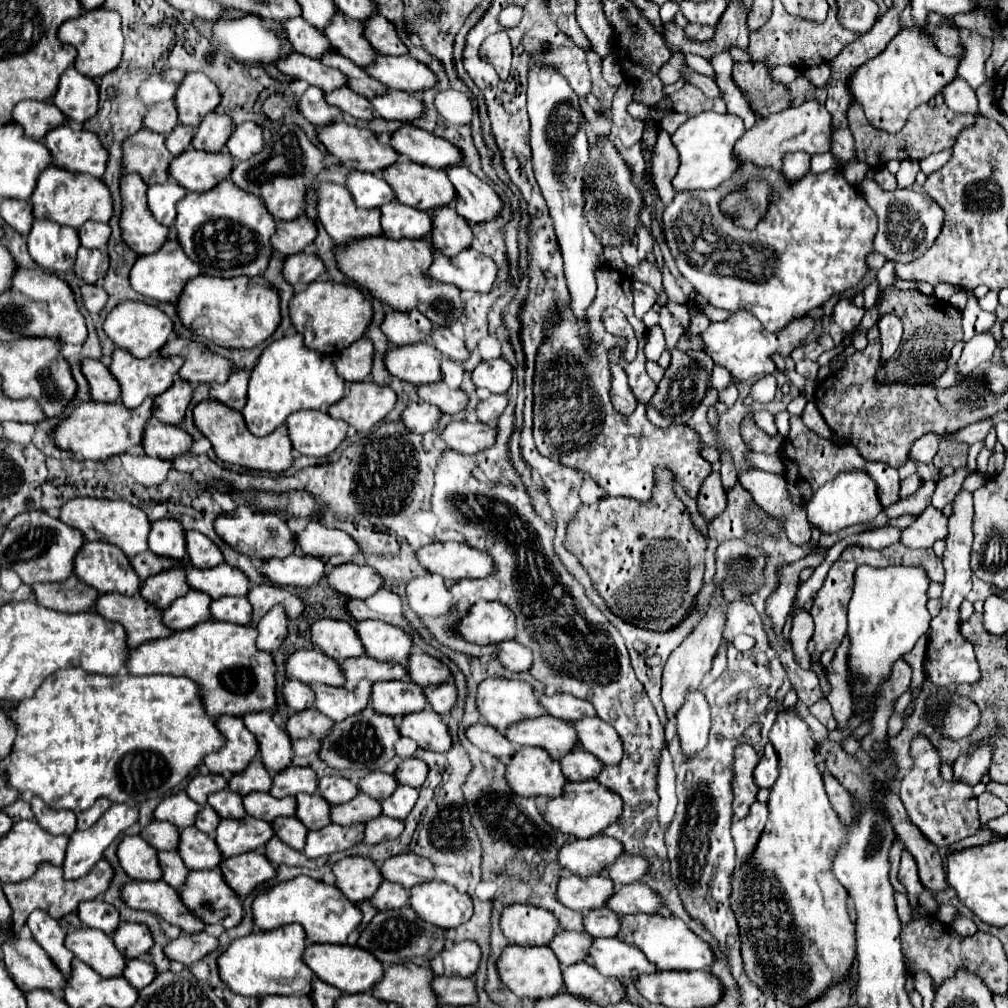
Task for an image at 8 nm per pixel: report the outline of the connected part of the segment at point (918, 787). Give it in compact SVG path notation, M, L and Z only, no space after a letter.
M916 736L912 740L912 758L914 758L914 768L910 774L902 778L902 786L900 786L900 798L904 802L910 820L940 850L952 846L954 842L966 836L972 836L980 826L972 788L968 784L946 782L940 776L940 754L936 752L936 748L932 748L932 744L924 736Z

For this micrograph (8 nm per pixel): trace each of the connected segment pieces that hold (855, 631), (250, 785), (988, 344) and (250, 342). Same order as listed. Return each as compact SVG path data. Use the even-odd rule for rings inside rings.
M858 566L854 572L854 594L848 606L848 670L852 700L856 704L856 714L876 708L876 696L884 682L892 674L892 666L906 652L910 652L916 640L930 630L930 612L926 608L928 580L922 568L872 568Z
M260 756L254 758L246 770L232 774L232 778L228 780L228 788L232 792L238 792L240 796L246 796L250 792L268 792L272 786L272 778L268 776ZM262 788L262 790L258 790Z
M978 334L974 336L962 350L962 356L958 360L958 382L968 380L976 370L986 364L986 360L992 360L996 348L996 340L990 334Z
M200 274L184 286L182 296L176 300L176 312L180 316L180 322L190 332L196 332L196 336L202 336L202 338L206 338L206 340L210 340L210 342L214 342L216 346L222 346L222 348L254 348L254 346L262 344L266 338L270 338L280 324L278 294L260 276L258 278L238 276L234 280L222 280L222 278Z

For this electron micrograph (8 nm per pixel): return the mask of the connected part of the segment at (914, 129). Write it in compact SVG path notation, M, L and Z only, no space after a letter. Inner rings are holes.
M850 104L848 120L850 120L850 130L854 134L854 140L856 140L858 160L866 162L872 168L878 168L878 166L886 164L888 160L922 160L934 152L952 148L958 132L966 124L972 124L974 116L954 112L954 110L946 108L946 104L934 106L934 108L928 104L922 104L922 106L914 108L906 126L898 134L888 134L888 132L878 132L876 128L870 128L866 116L862 116L862 108L858 108L858 104Z

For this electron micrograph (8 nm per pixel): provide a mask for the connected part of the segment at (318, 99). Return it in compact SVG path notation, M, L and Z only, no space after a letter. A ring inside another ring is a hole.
M314 86L298 98L298 112L318 128L334 122L342 114L338 112L338 108L330 108L330 104L326 104L324 100L324 92Z

